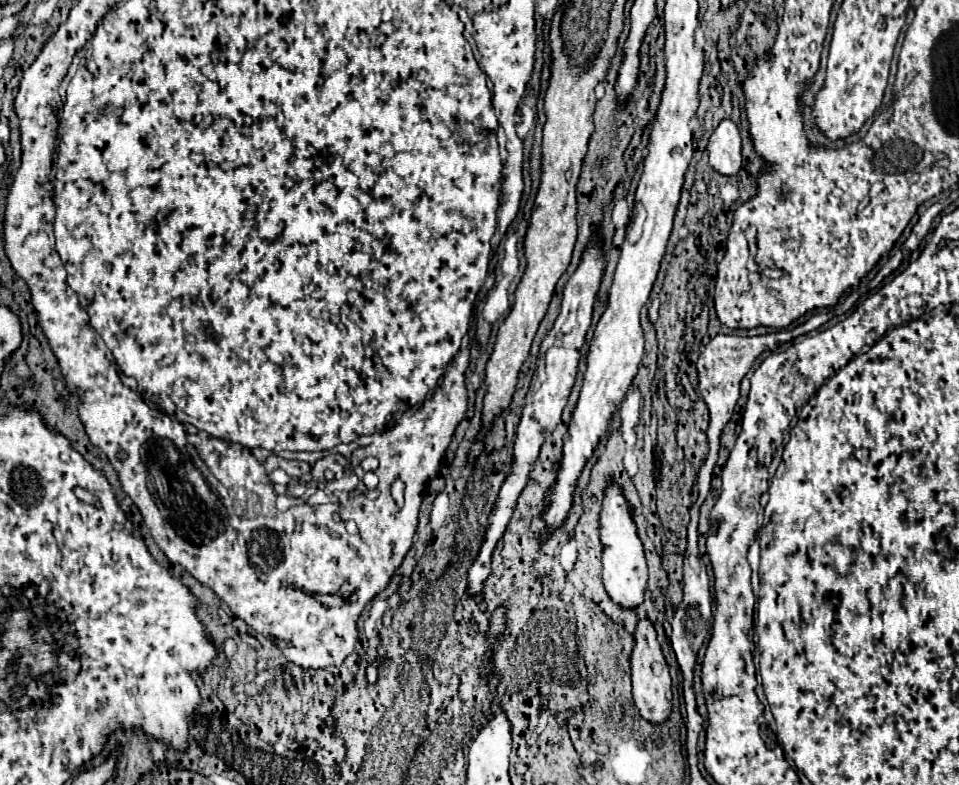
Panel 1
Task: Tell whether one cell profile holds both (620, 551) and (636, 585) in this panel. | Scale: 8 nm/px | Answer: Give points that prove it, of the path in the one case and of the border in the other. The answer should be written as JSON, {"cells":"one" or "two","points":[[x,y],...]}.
{"cells":"one","points":[[631,574]]}

